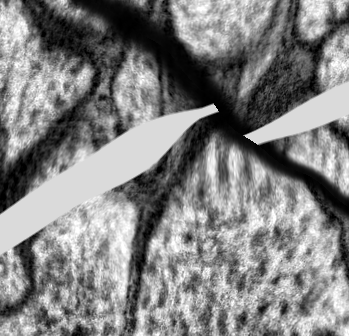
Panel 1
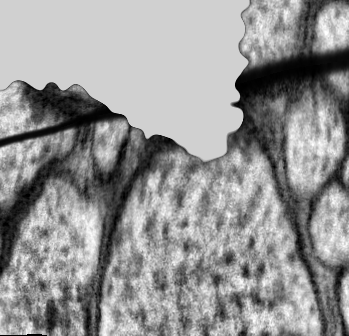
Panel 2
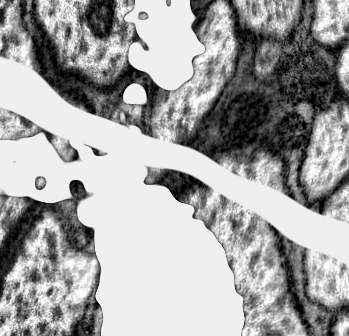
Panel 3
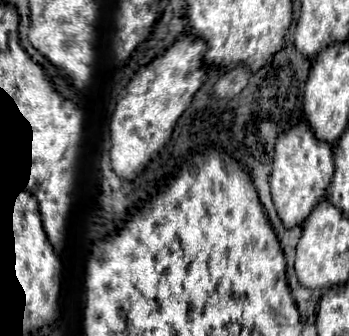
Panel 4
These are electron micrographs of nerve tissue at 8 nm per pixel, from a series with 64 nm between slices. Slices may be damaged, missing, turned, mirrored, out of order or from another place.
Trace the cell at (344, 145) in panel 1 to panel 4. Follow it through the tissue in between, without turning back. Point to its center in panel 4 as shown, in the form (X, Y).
(303, 165)

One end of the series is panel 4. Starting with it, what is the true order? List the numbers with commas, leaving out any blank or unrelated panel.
4, 3, 2, 1

